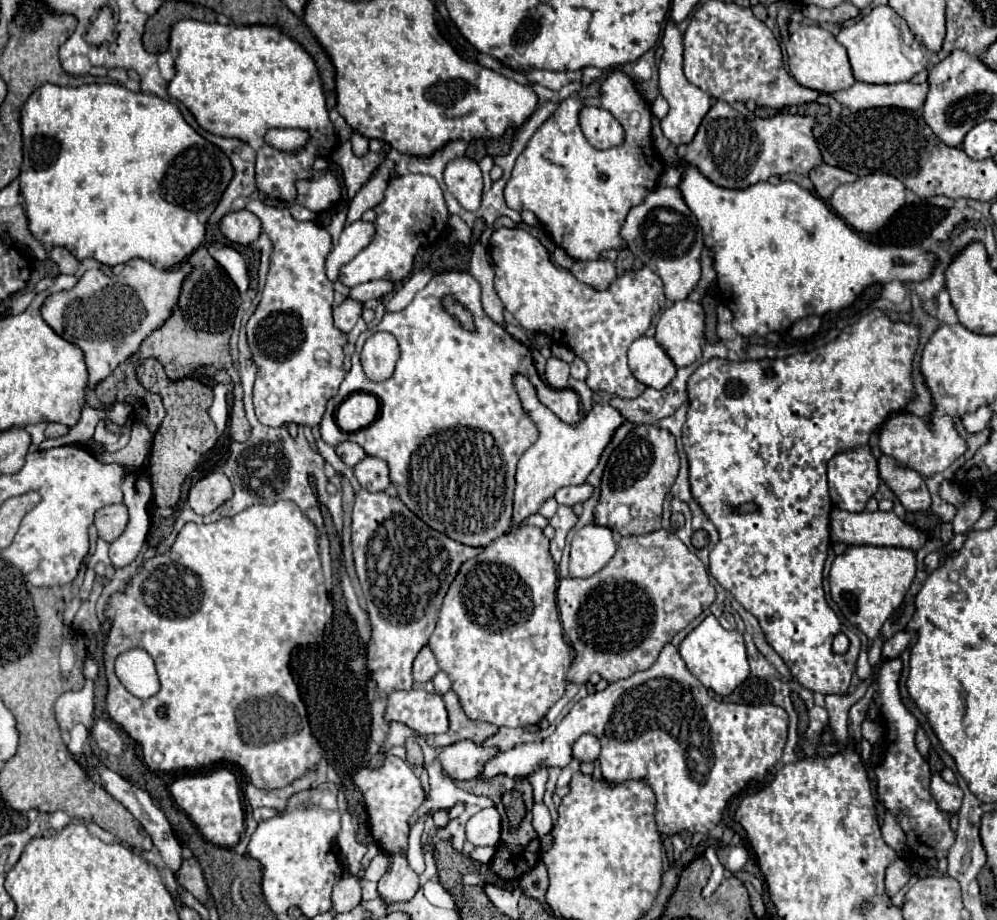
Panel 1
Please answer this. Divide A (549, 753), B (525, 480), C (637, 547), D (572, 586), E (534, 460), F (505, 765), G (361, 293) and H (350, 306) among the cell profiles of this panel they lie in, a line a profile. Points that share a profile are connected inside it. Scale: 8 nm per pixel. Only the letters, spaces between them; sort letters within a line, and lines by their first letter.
A F
B E
C D
G
H

